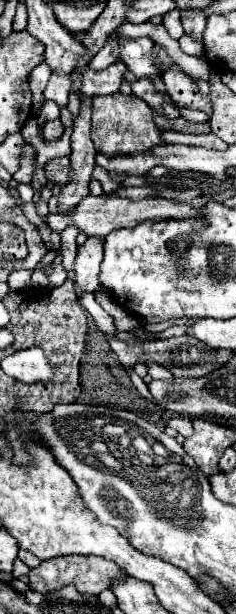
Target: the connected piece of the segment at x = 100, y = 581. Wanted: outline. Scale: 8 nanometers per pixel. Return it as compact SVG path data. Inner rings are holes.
M61 556L61 558L53 558L47 560L47 564L41 564L37 568L33 568L29 574L29 588L37 590L37 592L49 592L55 590L57 586L65 586L65 584L73 584L77 586L77 590L81 592L89 592L89 594L99 594L107 588L111 588L111 580L113 578L125 578L123 570L111 562L105 560L101 556Z

